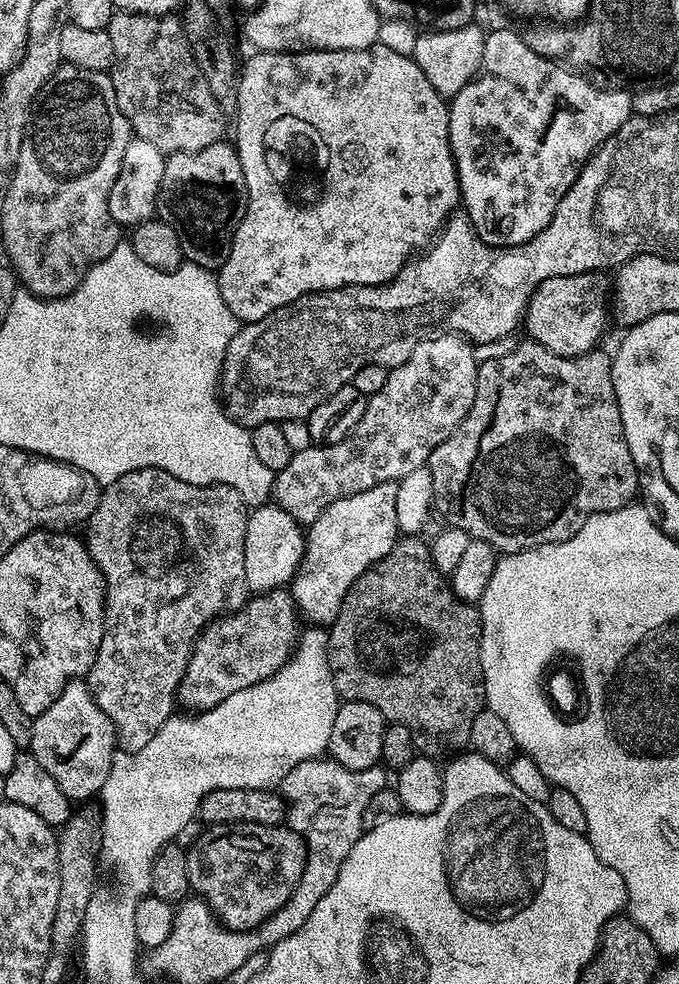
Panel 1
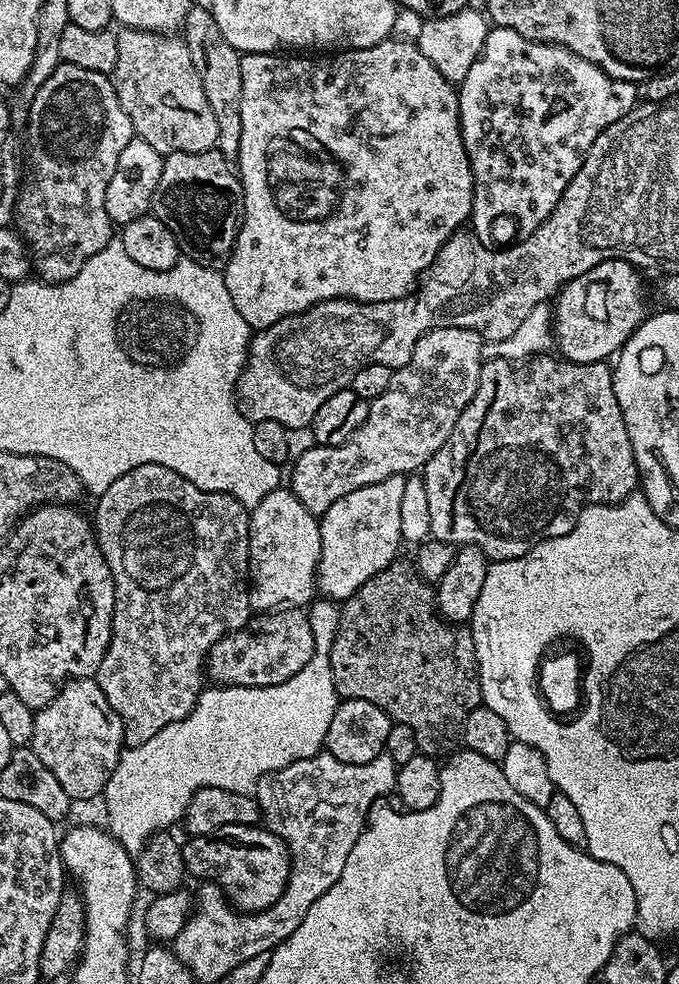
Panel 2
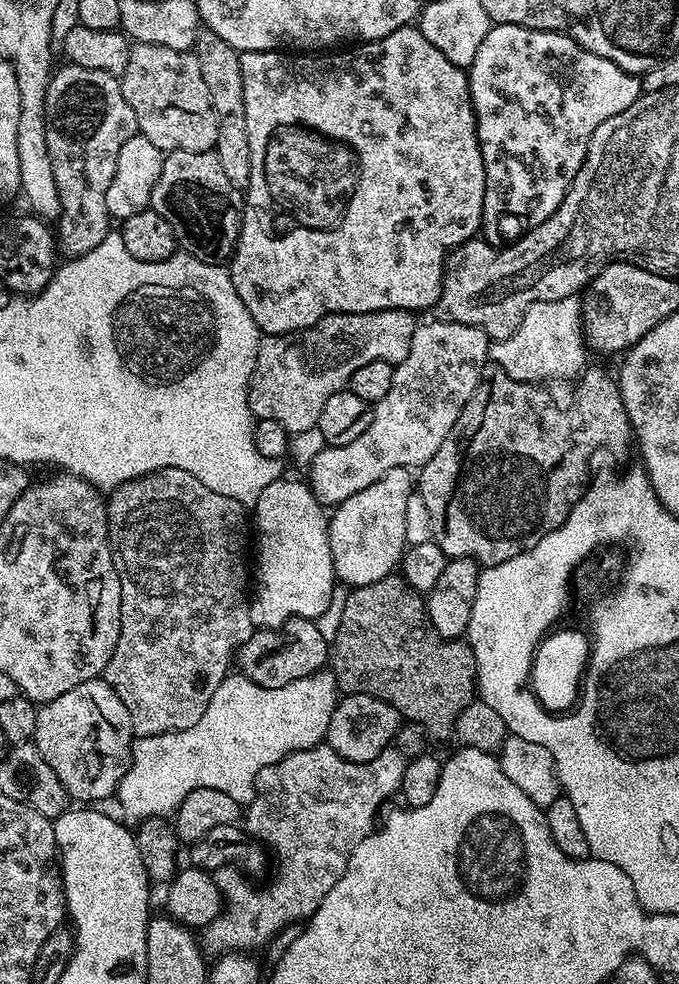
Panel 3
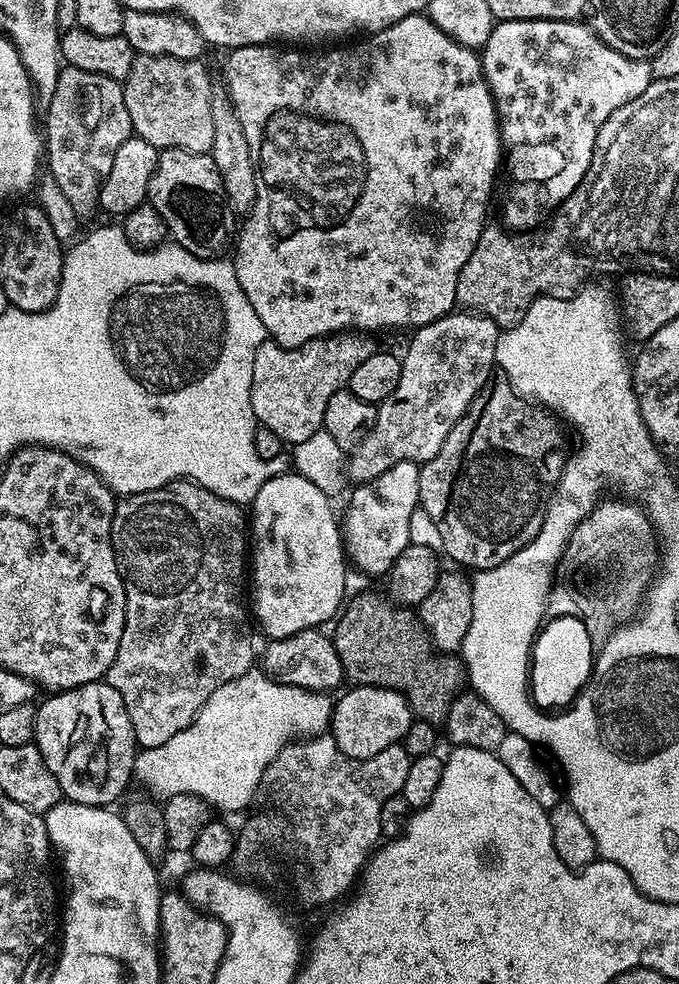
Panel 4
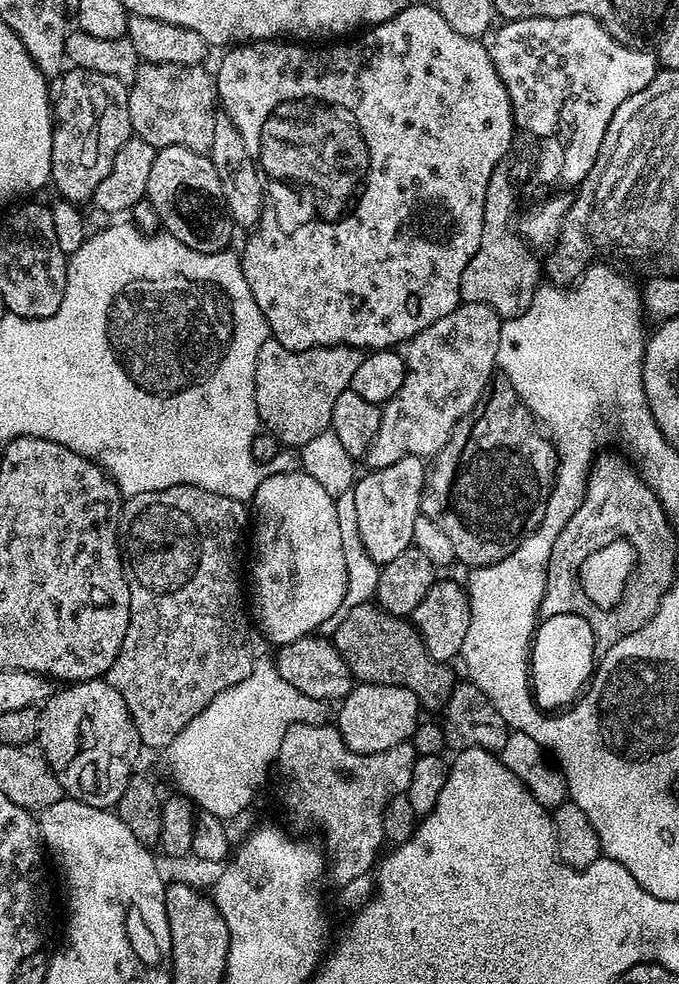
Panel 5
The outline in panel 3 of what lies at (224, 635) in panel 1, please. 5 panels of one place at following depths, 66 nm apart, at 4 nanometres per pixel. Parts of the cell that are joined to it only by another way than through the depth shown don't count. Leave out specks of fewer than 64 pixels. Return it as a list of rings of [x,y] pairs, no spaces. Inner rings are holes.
[[[289,620],[279,630],[256,630],[241,646],[238,668],[243,675],[263,688],[281,688],[298,678],[321,671],[330,660],[330,641],[322,636],[315,620]]]

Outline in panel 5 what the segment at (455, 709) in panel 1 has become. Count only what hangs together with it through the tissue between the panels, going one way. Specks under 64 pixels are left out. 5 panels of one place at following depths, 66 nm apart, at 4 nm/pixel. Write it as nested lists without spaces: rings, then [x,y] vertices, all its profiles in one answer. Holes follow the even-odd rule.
[[[375,603],[354,606],[330,639],[359,683],[402,686],[416,695],[421,709],[443,709],[458,683],[451,667],[428,653],[424,639],[405,617],[385,612]]]

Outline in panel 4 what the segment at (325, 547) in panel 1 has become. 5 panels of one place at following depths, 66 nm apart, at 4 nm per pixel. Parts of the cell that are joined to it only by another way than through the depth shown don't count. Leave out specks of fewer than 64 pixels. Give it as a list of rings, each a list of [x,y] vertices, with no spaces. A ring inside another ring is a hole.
[[[398,462],[398,466],[390,466],[386,474],[378,474],[378,478],[370,483],[351,489],[352,505],[342,516],[342,541],[347,559],[361,573],[372,578],[391,573],[398,554],[406,550],[410,538],[410,514],[414,514],[420,503],[419,477],[419,464]]]

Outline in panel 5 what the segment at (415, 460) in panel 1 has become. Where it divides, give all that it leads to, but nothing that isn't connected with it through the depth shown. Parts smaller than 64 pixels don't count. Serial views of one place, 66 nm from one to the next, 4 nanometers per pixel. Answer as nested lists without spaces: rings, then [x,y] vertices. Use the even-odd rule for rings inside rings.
[[[461,303],[460,307],[446,314],[446,318],[438,318],[438,322],[426,326],[426,330],[407,341],[406,378],[398,394],[394,394],[394,398],[390,398],[387,404],[381,407],[378,434],[366,453],[369,469],[394,466],[398,458],[431,458],[440,453],[442,446],[446,446],[452,431],[456,429],[457,422],[479,402],[492,383],[493,375],[497,371],[501,323],[500,313],[495,312],[489,304]]]

